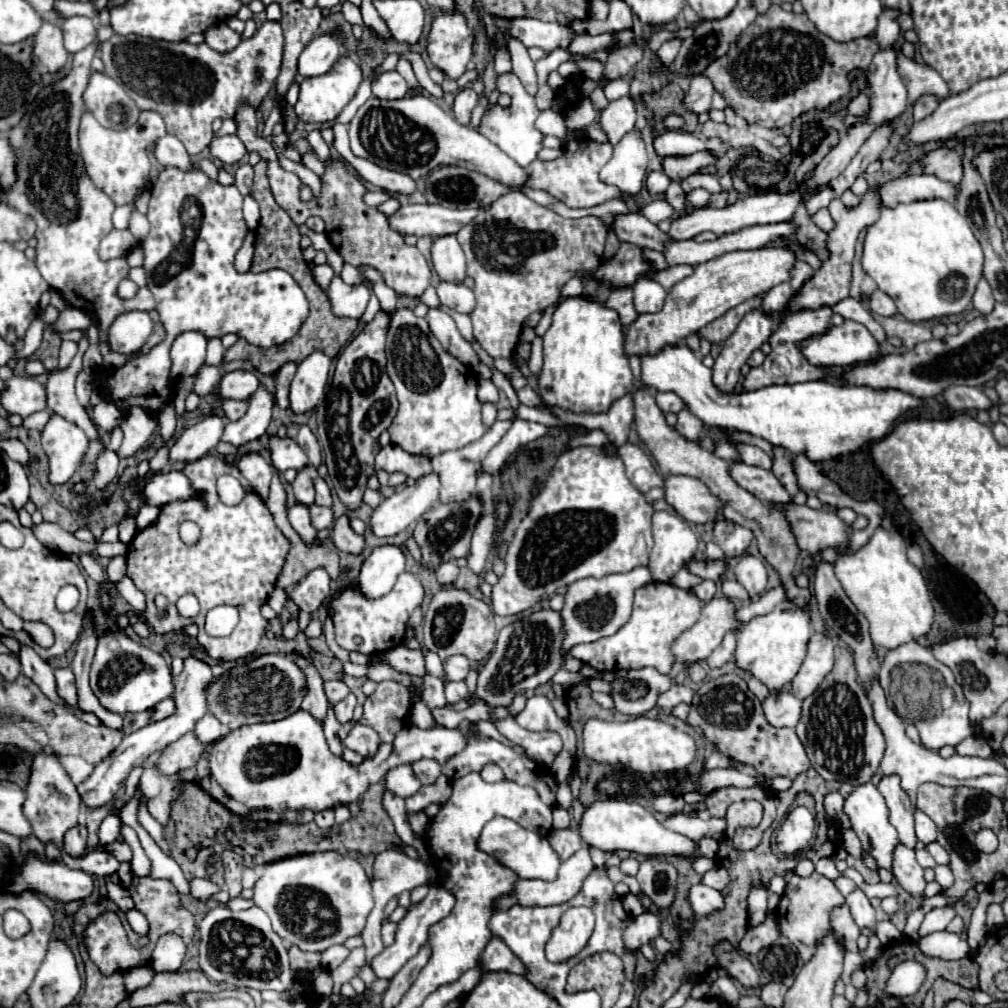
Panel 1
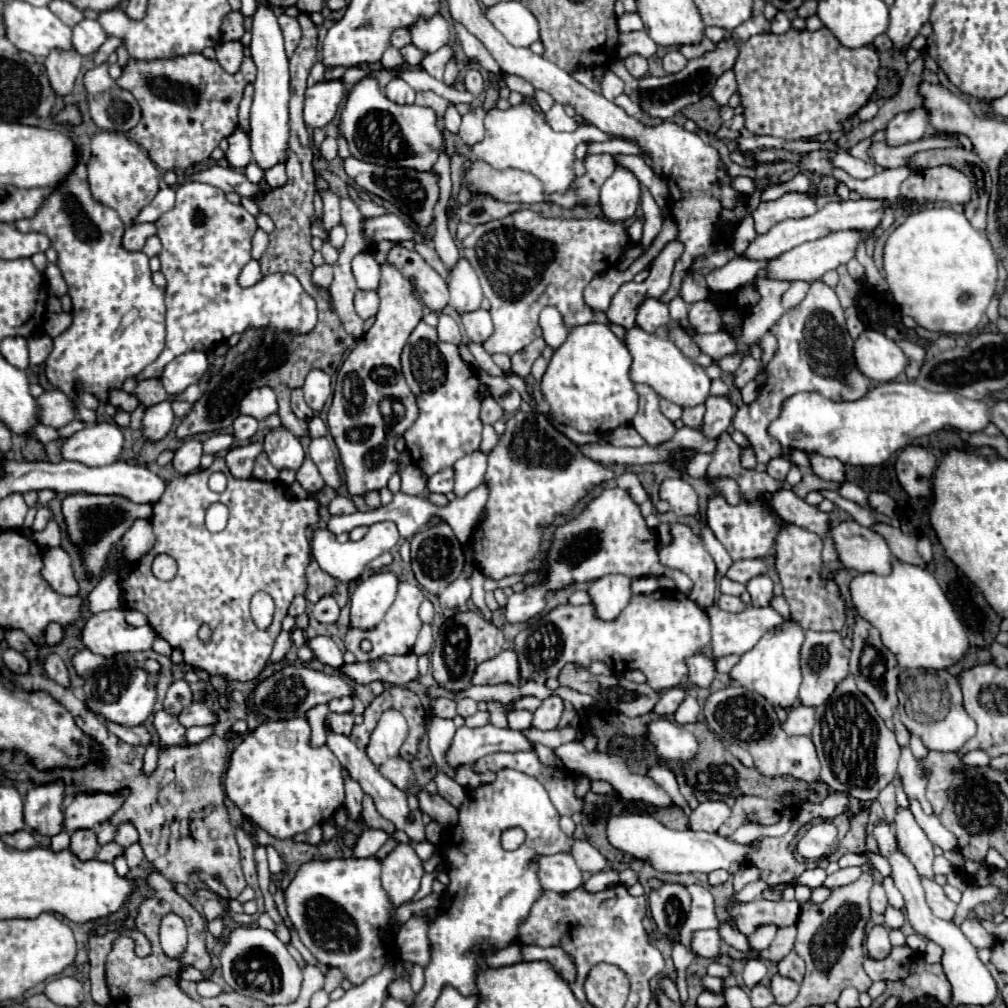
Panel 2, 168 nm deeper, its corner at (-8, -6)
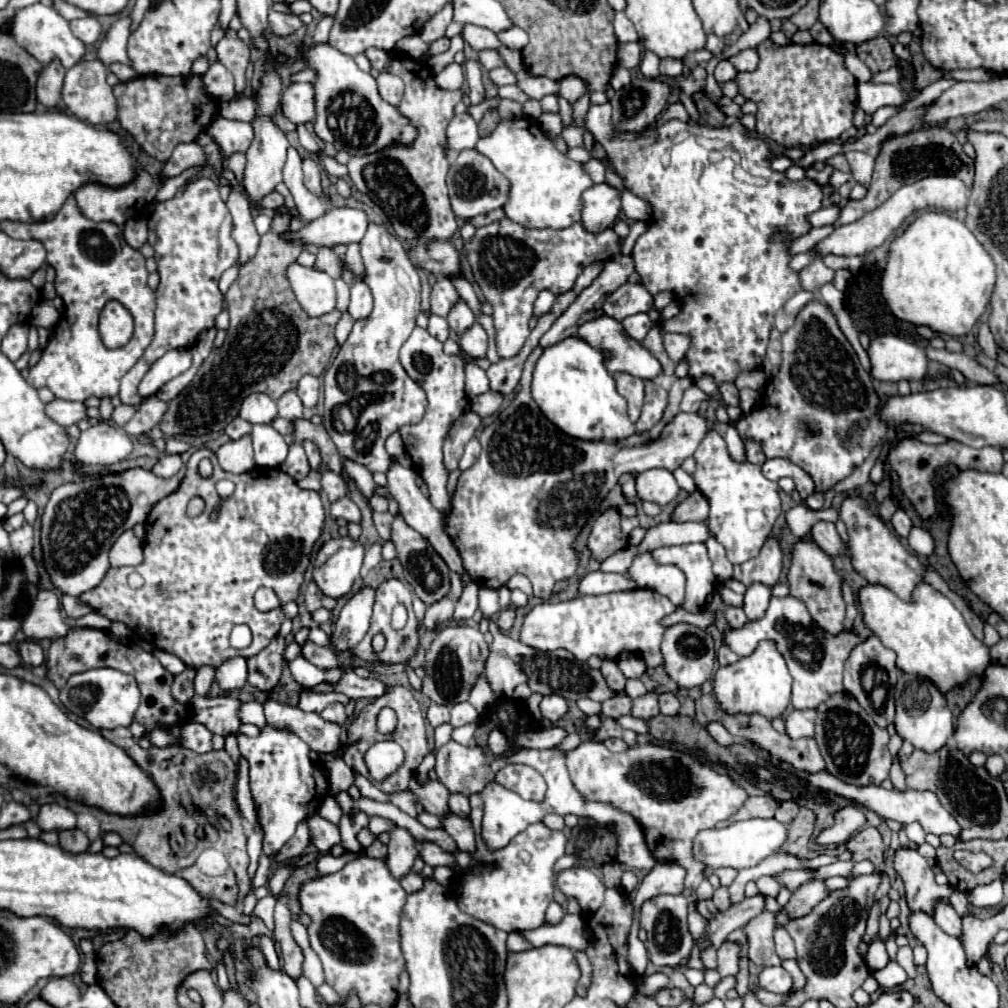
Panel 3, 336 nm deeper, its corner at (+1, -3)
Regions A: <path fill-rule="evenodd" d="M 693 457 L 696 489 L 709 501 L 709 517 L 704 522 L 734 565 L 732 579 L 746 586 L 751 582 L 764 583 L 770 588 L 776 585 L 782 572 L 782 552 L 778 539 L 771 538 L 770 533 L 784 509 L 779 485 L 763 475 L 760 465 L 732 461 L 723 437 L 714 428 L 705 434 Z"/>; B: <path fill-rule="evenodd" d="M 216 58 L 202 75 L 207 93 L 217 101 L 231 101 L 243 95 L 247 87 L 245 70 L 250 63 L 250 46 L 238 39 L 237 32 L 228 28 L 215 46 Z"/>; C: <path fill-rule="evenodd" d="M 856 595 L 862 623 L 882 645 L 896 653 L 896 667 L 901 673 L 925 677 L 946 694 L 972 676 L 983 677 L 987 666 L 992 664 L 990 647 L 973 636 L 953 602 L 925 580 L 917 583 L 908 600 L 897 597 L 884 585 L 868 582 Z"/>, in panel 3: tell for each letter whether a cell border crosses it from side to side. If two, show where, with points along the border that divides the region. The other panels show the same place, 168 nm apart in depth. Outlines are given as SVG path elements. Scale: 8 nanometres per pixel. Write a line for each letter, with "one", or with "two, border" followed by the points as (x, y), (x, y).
A: two, border (770, 537), (754, 556), (734, 565)
B: two, border (217, 60), (220, 60), (232, 75), (233, 88), (236, 95)
C: one

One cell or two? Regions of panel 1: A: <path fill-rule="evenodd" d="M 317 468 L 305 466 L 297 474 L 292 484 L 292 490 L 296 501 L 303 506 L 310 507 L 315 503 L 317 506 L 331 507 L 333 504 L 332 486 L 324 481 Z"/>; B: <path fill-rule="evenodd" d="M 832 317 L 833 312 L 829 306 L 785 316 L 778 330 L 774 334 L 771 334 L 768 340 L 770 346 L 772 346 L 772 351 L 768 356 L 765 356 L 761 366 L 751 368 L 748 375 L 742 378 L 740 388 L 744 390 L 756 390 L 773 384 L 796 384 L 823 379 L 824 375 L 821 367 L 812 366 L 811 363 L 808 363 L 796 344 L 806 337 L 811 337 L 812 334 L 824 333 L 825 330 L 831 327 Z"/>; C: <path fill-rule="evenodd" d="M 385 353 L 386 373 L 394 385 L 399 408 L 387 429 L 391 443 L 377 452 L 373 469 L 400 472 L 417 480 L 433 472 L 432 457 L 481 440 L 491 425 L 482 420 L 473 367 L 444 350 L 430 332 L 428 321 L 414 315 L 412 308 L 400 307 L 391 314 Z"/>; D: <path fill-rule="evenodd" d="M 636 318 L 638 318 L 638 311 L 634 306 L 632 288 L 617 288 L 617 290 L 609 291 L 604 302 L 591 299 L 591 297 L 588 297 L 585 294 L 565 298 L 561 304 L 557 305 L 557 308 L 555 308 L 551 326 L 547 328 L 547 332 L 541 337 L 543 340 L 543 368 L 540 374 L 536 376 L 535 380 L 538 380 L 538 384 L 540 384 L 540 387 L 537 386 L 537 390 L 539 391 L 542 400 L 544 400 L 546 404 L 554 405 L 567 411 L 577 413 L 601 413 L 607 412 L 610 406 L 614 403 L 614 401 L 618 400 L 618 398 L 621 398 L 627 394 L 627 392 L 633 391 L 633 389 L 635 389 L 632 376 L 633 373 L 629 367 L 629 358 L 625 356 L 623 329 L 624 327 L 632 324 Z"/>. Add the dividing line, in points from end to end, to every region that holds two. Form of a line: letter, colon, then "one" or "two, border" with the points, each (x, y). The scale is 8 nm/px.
A: two, border (318, 476), (312, 480), (315, 502)
B: one
C: two, border (390, 443), (395, 443), (405, 451), (424, 455), (430, 459)
D: two, border (604, 301), (619, 315), (619, 320), (623, 327)

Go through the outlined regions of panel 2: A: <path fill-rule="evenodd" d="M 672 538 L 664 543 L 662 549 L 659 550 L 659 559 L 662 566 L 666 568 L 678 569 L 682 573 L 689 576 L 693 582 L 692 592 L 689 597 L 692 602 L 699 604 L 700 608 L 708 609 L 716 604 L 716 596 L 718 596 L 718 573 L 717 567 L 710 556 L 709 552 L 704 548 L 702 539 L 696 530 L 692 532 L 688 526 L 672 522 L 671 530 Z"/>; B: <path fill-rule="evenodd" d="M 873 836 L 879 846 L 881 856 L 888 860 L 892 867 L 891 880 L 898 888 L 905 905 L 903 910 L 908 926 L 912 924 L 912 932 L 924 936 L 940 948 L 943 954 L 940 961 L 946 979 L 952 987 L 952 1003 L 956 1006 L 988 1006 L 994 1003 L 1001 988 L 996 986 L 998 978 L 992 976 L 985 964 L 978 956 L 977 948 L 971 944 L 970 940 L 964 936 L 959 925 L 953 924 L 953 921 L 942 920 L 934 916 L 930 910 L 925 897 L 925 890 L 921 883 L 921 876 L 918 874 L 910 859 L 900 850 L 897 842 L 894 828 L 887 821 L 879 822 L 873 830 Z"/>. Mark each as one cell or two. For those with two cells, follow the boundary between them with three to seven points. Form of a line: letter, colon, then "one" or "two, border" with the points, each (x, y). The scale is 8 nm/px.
A: one
B: one

